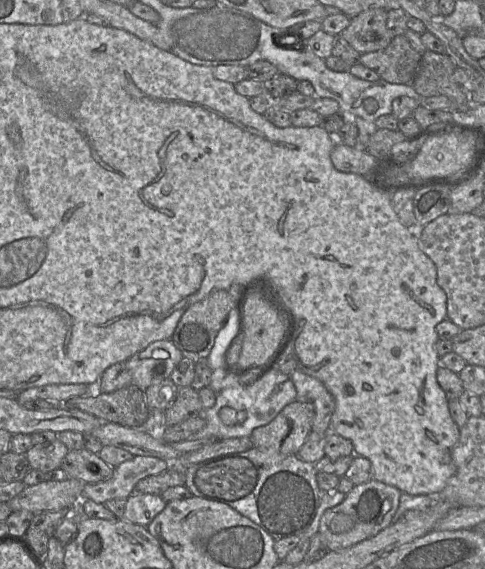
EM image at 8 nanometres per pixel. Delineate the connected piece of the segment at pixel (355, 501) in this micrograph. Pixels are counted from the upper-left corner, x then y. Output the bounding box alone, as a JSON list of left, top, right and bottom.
[318,479,401,551]

